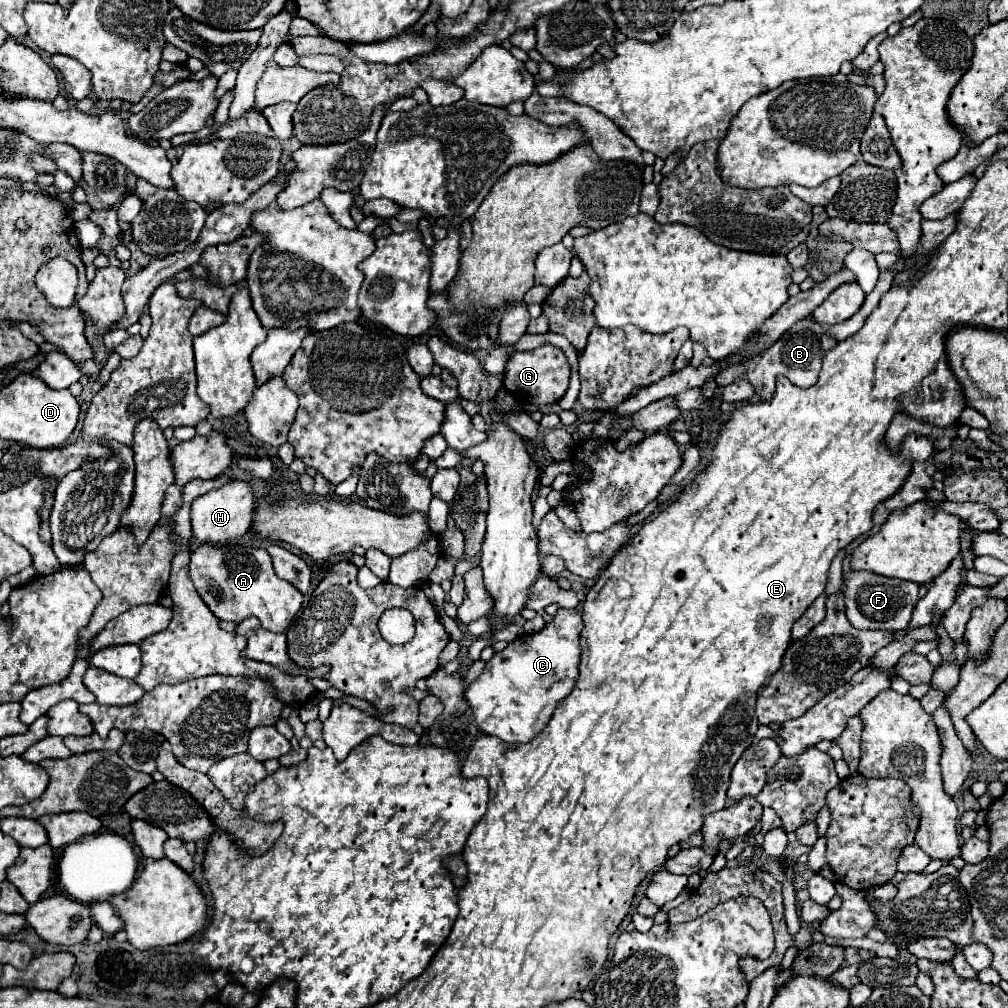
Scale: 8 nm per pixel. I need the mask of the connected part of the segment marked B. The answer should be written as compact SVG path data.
M807 330L807 332L785 332L773 346L771 350L763 352L757 358L751 358L743 364L731 366L723 372L719 372L715 376L715 384L719 388L725 388L729 384L733 384L735 380L747 380L753 384L757 396L761 400L771 400L771 396L775 394L775 378L777 376L785 376L789 378L795 386L811 386L817 382L817 374L821 370L821 362L825 358L825 354L837 344L835 338L831 338L829 334L821 332L821 330Z

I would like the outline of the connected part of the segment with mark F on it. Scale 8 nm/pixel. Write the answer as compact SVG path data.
M859 572L845 580L847 586L847 618L855 628L871 628L871 630L905 630L907 622L911 620L911 610L919 600L919 584L897 580L897 578L883 578L877 574Z

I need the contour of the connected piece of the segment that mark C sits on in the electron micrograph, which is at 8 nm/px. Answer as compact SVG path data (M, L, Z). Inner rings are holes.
M559 608L553 622L541 632L519 636L487 662L483 674L465 690L465 698L481 732L517 744L529 742L545 728L555 704L563 700L575 684L581 624L583 620L577 610Z

